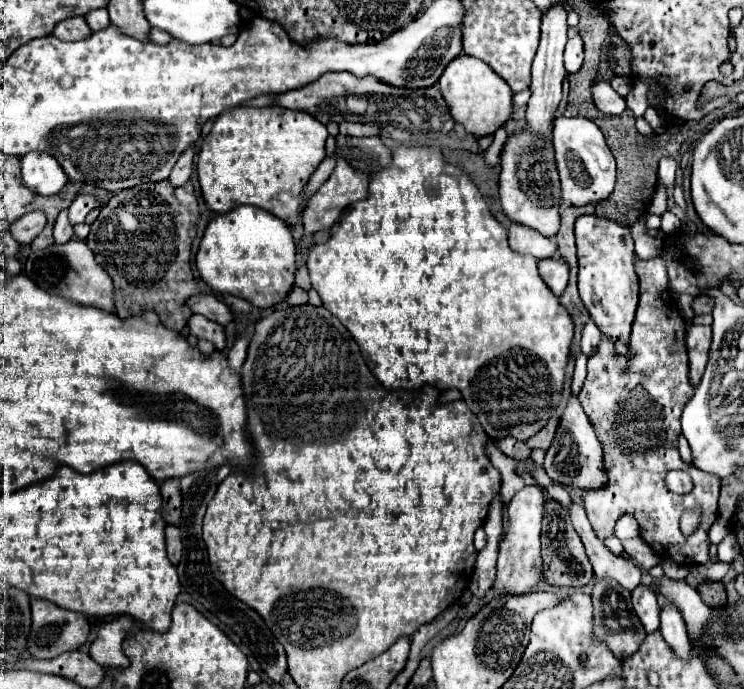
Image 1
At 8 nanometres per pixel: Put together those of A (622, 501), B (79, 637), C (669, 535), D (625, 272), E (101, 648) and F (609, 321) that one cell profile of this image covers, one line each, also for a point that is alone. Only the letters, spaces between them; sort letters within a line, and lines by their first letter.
A C
B
D F
E

